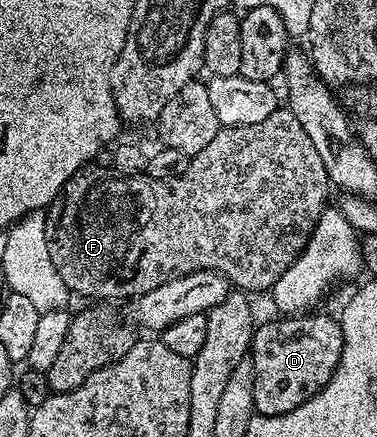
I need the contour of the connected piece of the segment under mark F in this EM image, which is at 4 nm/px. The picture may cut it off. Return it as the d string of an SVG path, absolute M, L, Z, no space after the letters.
M277 110L270 114L270 118L262 118L262 122L250 122L233 128L221 127L206 150L200 152L200 160L189 159L186 170L177 177L168 177L165 180L156 180L145 174L134 176L123 175L111 167L92 168L85 166L77 170L68 179L59 196L52 201L46 212L48 222L48 245L50 246L50 258L54 262L54 268L62 278L62 282L73 292L81 292L84 296L93 296L96 300L128 300L147 294L163 283L172 279L178 279L188 273L198 271L215 270L228 278L237 289L245 293L260 292L271 289L282 274L286 274L288 267L304 253L309 238L312 237L314 226L318 218L323 214L328 200L328 188L330 181L328 171L318 154L314 150L314 142L310 142L310 134L302 130L302 122L294 118L291 110Z

